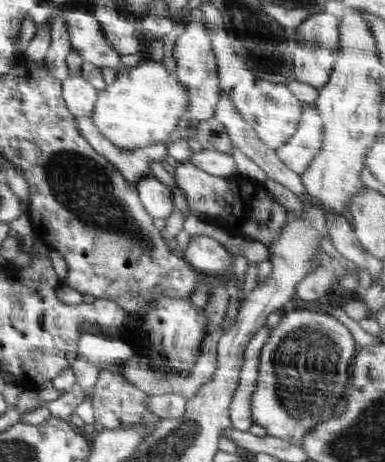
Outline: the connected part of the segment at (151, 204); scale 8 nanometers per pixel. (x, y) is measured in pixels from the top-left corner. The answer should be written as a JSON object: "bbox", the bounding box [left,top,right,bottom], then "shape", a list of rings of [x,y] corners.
{"bbox":[136,174,174,219],"shape":[[[153,174],[139,178],[136,187],[140,202],[152,218],[167,219],[174,210],[171,189]]]}

